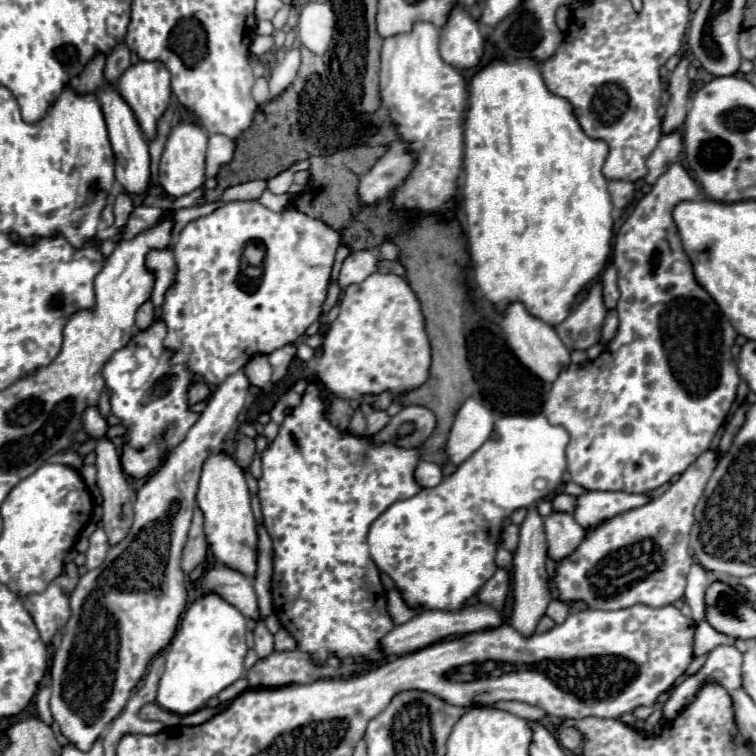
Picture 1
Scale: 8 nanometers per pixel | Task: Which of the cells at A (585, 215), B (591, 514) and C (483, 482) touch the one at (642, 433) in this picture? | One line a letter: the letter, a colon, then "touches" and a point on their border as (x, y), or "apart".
A: touches (612, 243)
B: touches (618, 490)
C: touches (566, 432)

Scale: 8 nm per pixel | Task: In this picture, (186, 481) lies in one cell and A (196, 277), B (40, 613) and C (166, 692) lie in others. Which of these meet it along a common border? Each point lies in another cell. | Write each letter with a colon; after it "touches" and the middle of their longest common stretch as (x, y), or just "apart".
A: touches (228, 377)
B: touches (69, 604)
C: touches (176, 625)

